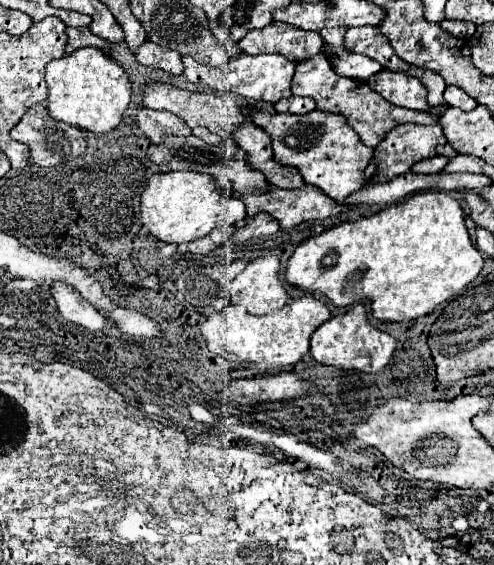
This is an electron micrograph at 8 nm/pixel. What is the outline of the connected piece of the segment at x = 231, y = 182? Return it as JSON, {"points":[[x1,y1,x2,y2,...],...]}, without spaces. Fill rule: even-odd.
{"points":[[166,135,160,145,150,145,148,147,148,157,152,163,166,167,170,171,196,171,196,173,206,173,214,179,216,185,222,189,232,189,232,191,248,191,248,189,260,189,260,185,270,185,264,181,262,173,256,173,256,169,248,169,248,161,244,161,244,151,236,143,224,143,224,145,208,145,200,141,194,135,188,137,172,137]]}

